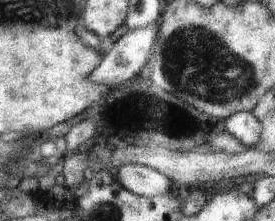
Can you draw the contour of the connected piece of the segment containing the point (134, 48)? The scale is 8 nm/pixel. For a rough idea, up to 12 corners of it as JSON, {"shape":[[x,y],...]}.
{"shape":[[158,24],[108,42],[90,76],[113,88],[149,62]]}

